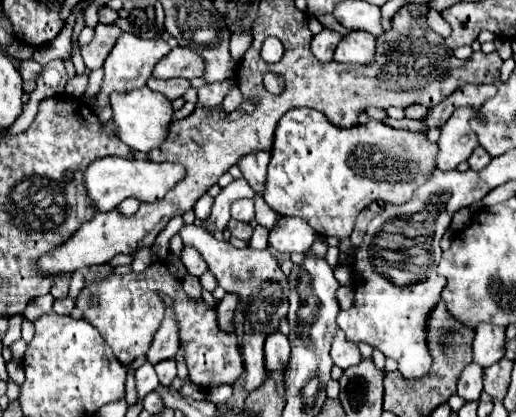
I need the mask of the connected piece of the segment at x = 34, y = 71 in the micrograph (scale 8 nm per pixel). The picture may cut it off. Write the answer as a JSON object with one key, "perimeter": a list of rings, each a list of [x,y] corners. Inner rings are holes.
{"perimeter":[[[26,60],[26,62],[20,62],[20,74],[24,80],[38,80],[40,74],[42,74],[42,66],[34,60]]]}

